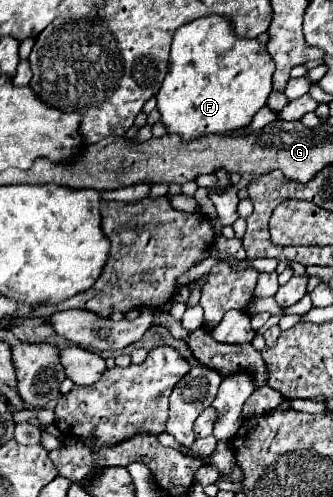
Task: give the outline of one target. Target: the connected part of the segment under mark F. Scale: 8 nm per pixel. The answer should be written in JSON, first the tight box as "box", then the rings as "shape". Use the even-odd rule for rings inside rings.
{"box":[156,17,274,141],"shape":[[[222,17],[194,19],[182,25],[172,41],[168,73],[156,95],[160,123],[184,141],[242,129],[266,105],[272,75],[274,61],[256,39],[236,37],[232,25]]]}

